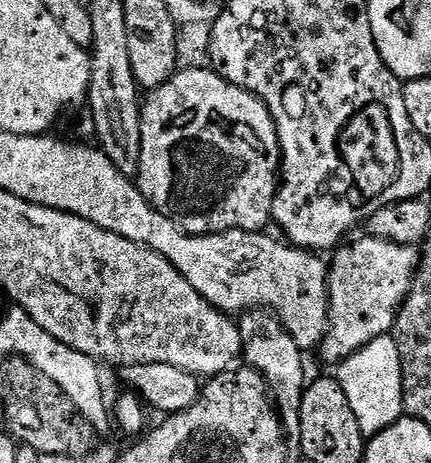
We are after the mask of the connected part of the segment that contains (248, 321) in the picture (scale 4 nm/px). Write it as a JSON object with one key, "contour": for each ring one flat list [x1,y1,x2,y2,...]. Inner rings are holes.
{"contour":[[256,310,246,313,238,321,238,326,240,332,246,334,241,353,242,359,256,373,261,374,274,403,276,405,279,403,285,411,294,413,299,407,299,399,303,397,305,387,305,379,303,380,304,353,295,345,294,338,285,331,274,315,268,314,266,311]]}

